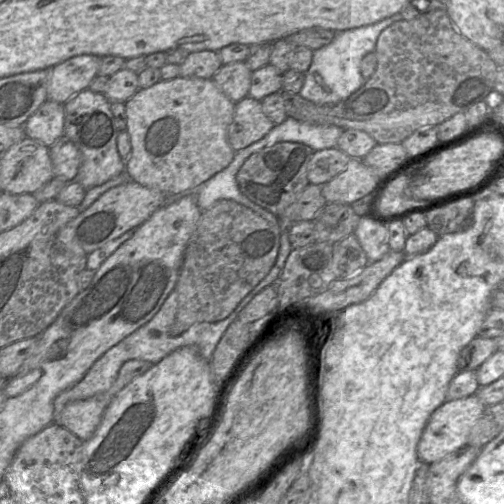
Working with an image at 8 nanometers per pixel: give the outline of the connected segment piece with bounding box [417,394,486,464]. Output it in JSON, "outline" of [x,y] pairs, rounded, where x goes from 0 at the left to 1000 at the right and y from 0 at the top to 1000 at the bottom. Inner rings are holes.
{"outline":[[[944,782],[915,792],[885,794],[855,823],[835,863],[827,883],[831,919],[859,921],[925,885],[937,847],[962,812],[964,806]]]}

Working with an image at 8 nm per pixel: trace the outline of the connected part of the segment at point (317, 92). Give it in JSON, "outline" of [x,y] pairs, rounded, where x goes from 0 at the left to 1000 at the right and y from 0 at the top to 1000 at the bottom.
{"outline":[[[790,24],[734,50],[663,62],[667,69],[653,87],[621,101],[619,125],[605,143],[595,190],[627,206],[663,206],[690,194],[726,161],[716,147],[718,117],[744,99],[756,63],[796,40],[798,30]]]}

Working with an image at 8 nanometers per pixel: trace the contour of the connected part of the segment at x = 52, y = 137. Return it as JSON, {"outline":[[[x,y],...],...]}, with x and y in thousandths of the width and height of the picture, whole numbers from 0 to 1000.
{"outline":[[[89,200],[46,248],[54,272],[103,290],[127,266],[127,208]]]}

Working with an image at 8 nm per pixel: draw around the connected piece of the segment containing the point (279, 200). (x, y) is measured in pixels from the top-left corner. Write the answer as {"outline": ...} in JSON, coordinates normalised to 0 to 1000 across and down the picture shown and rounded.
{"outline":[[[554,282],[502,304],[478,329],[468,347],[476,379],[494,397],[554,429],[613,367],[611,325],[623,298],[593,282]]]}

